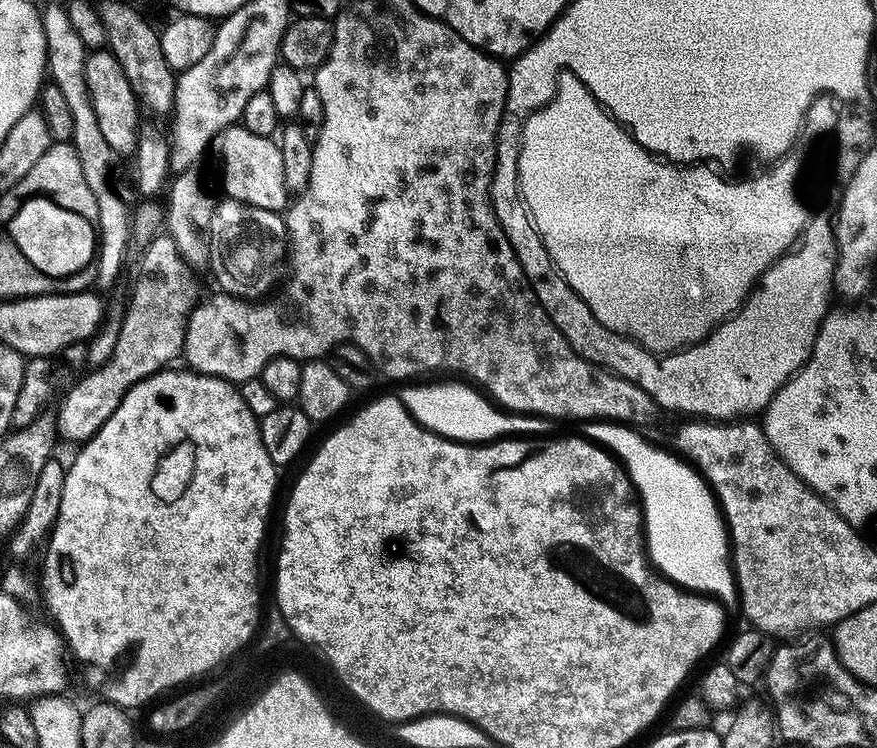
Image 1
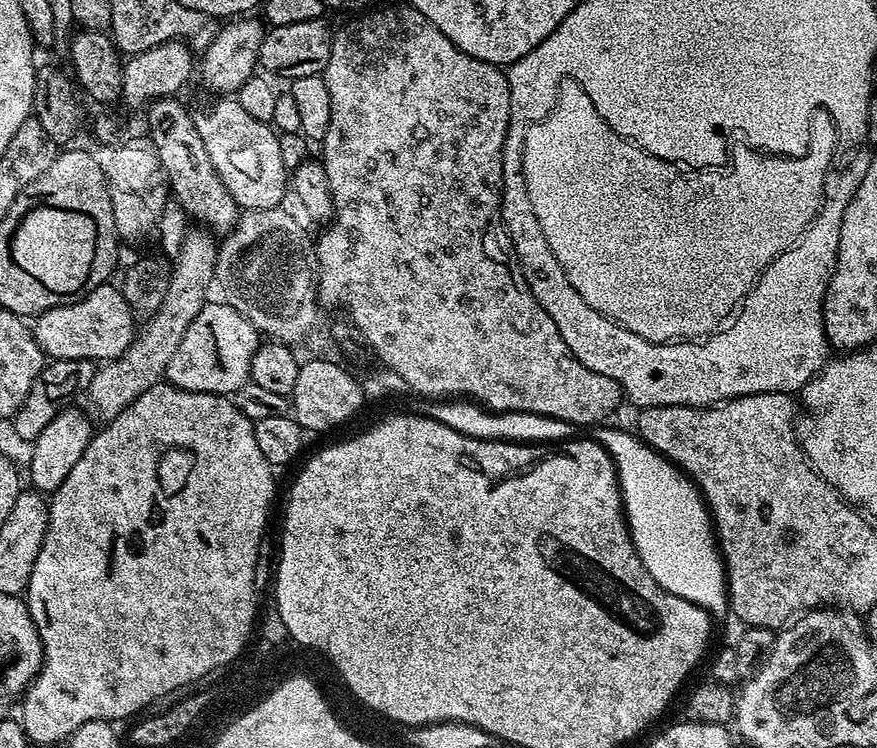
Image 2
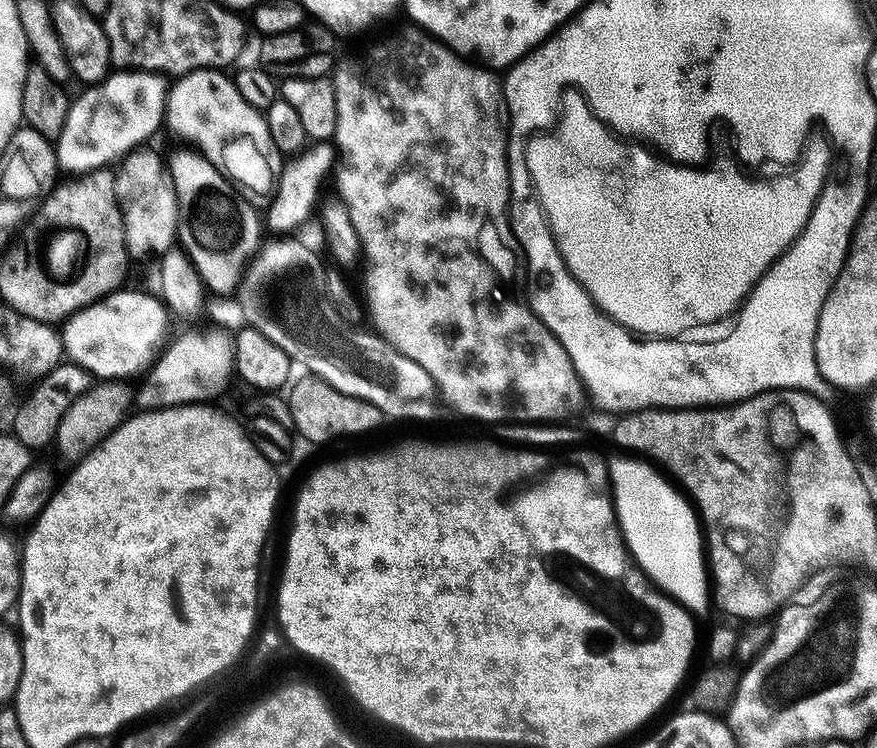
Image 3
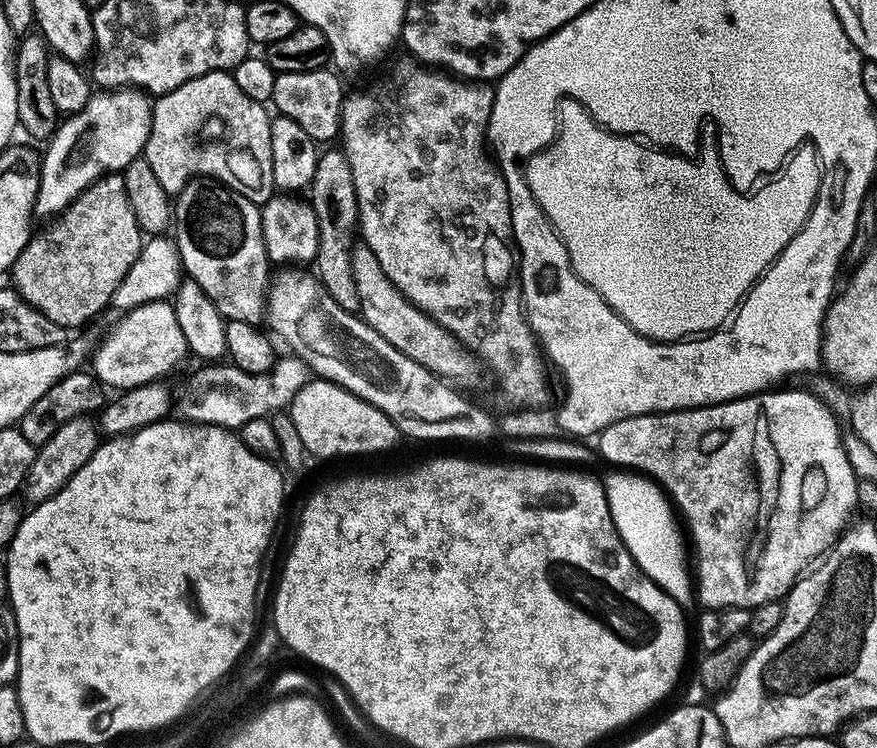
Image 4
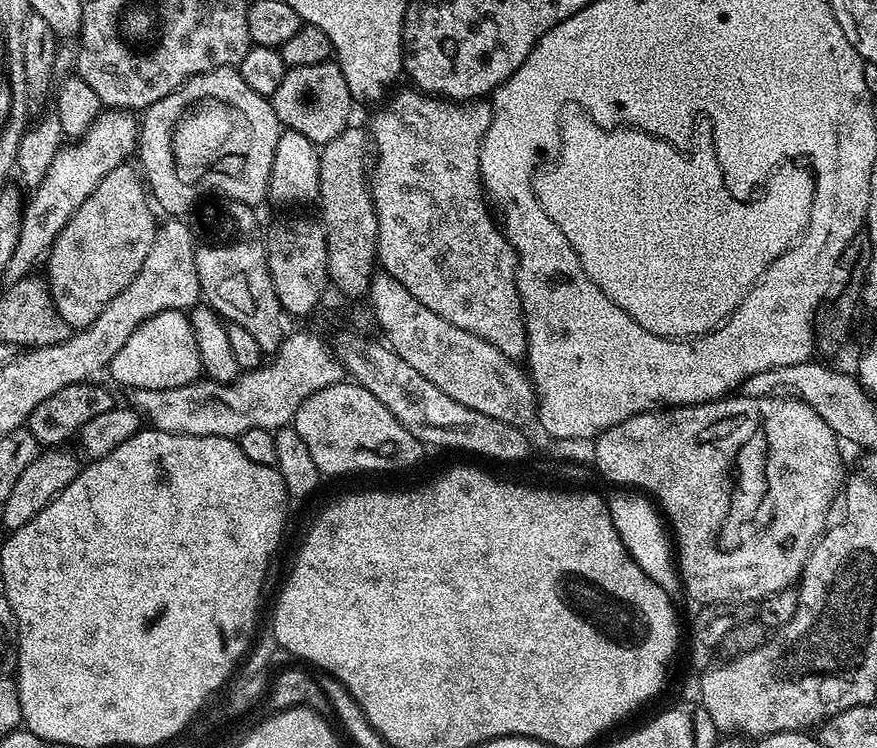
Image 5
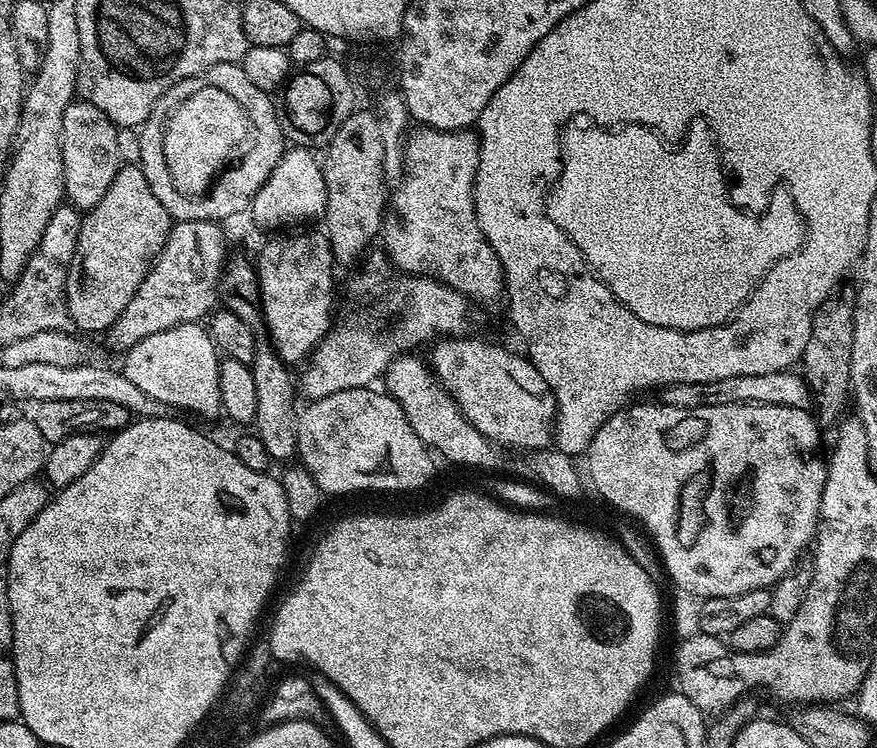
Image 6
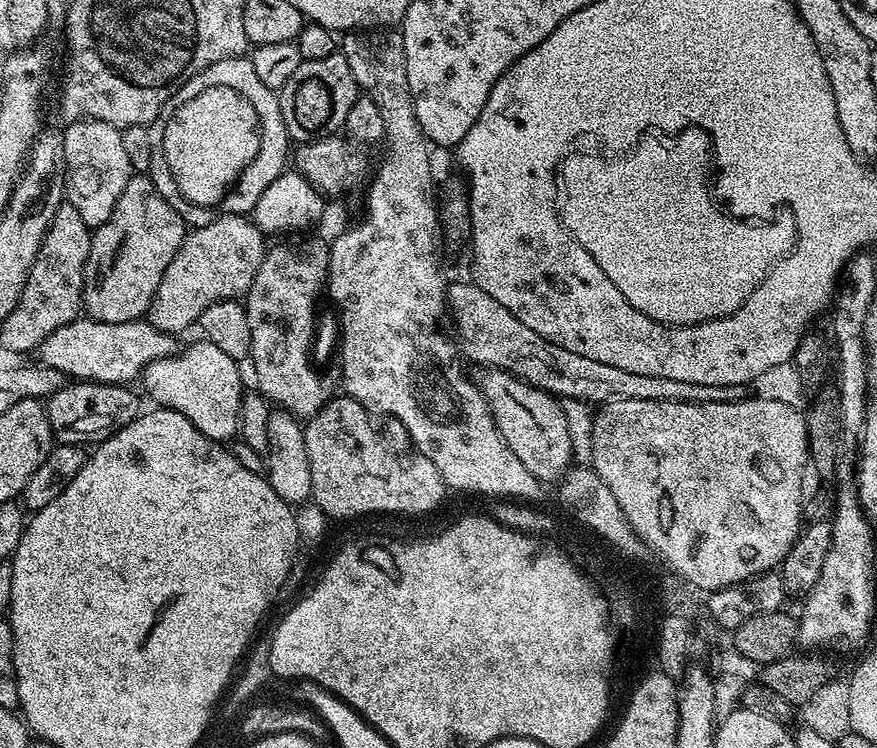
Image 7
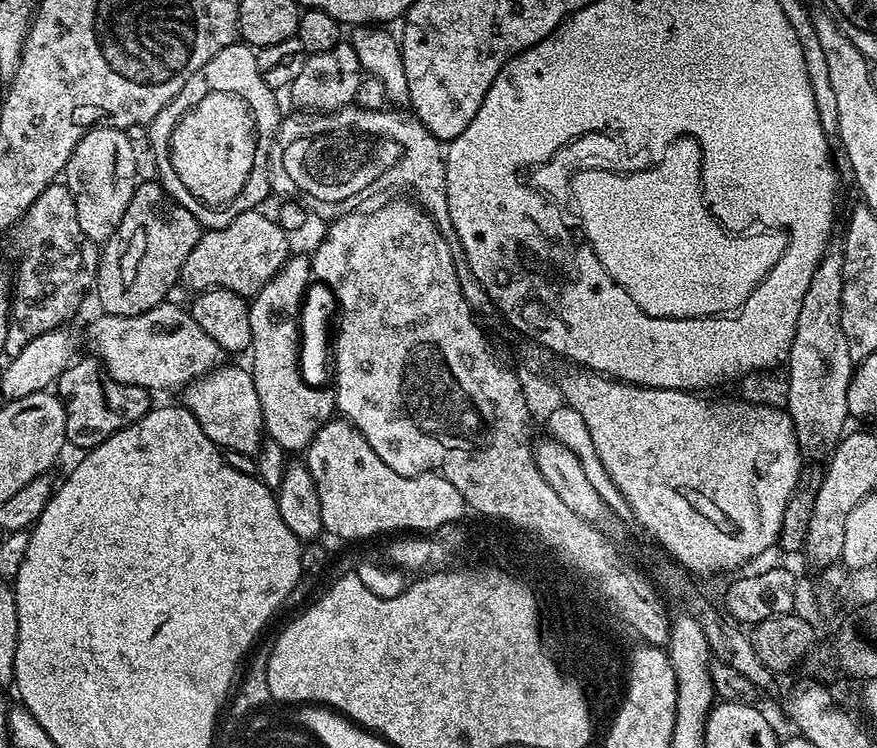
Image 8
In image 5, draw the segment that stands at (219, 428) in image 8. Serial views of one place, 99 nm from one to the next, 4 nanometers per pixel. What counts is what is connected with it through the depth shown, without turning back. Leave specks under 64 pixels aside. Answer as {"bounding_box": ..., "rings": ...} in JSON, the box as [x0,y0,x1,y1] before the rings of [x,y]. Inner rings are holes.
{"bounding_box":[107,310,201,390],"rings":[[[174,310],[154,314],[154,318],[142,322],[142,326],[126,338],[126,346],[114,354],[107,371],[112,372],[113,378],[124,390],[170,390],[174,386],[186,386],[201,379],[198,345],[189,317],[184,312]]]}

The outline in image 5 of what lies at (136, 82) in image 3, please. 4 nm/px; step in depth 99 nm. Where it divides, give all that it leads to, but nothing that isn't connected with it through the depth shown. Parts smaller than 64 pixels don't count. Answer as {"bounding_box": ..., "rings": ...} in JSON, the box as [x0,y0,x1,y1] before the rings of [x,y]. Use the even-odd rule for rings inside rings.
{"bounding_box":[2,108,138,285],"rings":[[[123,108],[101,110],[98,118],[87,128],[83,136],[67,146],[61,147],[54,158],[50,170],[46,170],[46,178],[34,189],[36,196],[24,205],[24,217],[20,223],[18,246],[14,246],[14,254],[10,254],[10,262],[6,262],[6,270],[2,274],[5,285],[18,282],[23,276],[33,275],[36,263],[43,261],[52,248],[58,234],[70,222],[70,218],[90,198],[92,191],[122,163],[129,159],[128,155],[138,148],[138,120],[131,111]]]}

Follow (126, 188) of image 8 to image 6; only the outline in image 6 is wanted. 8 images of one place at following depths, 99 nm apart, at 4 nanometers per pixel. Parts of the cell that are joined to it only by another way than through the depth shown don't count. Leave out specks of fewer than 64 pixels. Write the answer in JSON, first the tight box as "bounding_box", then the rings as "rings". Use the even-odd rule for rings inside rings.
{"bounding_box":[62,98,122,210],"rings":[[[77,98],[66,106],[66,114],[62,114],[62,166],[64,195],[73,208],[87,210],[98,206],[98,202],[102,202],[102,194],[110,190],[110,182],[114,182],[122,167],[119,134],[112,119],[89,100]]]}

